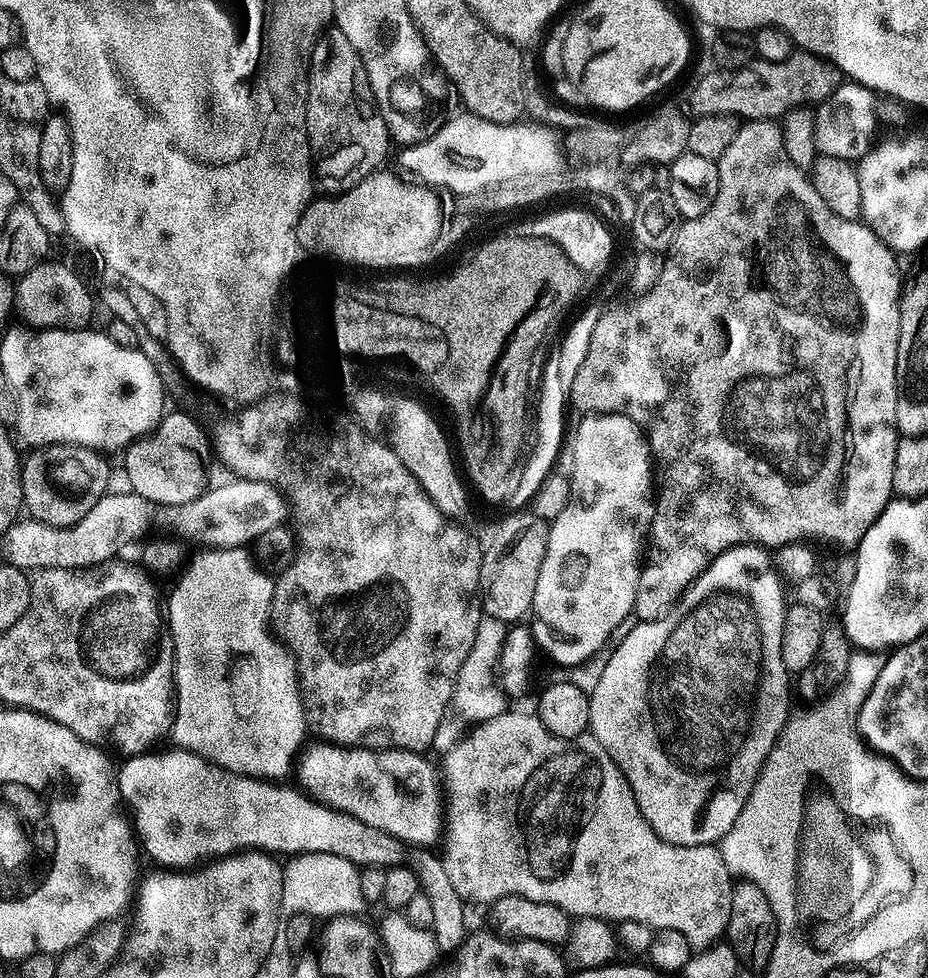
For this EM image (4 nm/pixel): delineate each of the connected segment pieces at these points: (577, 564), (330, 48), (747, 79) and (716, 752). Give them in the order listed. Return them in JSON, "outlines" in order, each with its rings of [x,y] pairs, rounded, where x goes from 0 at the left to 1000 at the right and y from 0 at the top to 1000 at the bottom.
{"outlines":[[[[629,423],[624,428],[625,435],[621,438],[621,451],[616,454],[615,503],[613,505],[613,513],[598,532],[594,533],[591,541],[591,561],[588,562],[588,571],[584,575],[584,583],[580,583],[580,599],[575,603],[575,616],[573,617],[575,630],[579,630],[595,645],[582,646],[579,650],[577,647],[577,657],[579,654],[595,670],[595,675],[599,679],[625,679],[628,675],[636,674],[658,652],[659,645],[676,630],[680,631],[682,629],[683,607],[685,606],[692,580],[692,557],[695,555],[696,545],[699,543],[705,522],[705,471],[700,465],[698,448],[694,439],[673,425]]],[[[361,27],[342,40],[336,51],[332,67],[330,133],[336,151],[338,184],[349,198],[375,196],[406,175],[418,160],[418,130],[405,108],[394,67],[390,67],[390,59],[386,59],[386,51],[377,47],[373,35]]],[[[865,51],[855,52],[853,57],[843,63],[825,63],[816,59],[802,70],[792,71],[788,77],[776,72],[768,75],[768,78],[756,79],[744,91],[744,98],[750,102],[744,110],[750,119],[773,115],[795,119],[803,124],[836,121],[862,107],[885,106],[899,96],[899,92],[903,92],[907,84],[907,75],[900,65],[887,57]]],[[[797,557],[779,564],[767,572],[767,576],[736,609],[724,619],[713,632],[682,637],[682,642],[668,654],[668,660],[655,671],[642,700],[636,703],[636,738],[637,752],[651,764],[653,771],[670,787],[675,800],[679,800],[679,808],[683,808],[683,816],[688,828],[696,836],[696,840],[713,857],[731,865],[756,865],[772,863],[791,845],[791,836],[800,830],[804,816],[817,796],[817,791],[841,747],[849,739],[849,703],[851,708],[851,688],[847,685],[847,677],[843,677],[843,636],[845,635],[846,598],[833,581],[833,570],[818,557]]]]}

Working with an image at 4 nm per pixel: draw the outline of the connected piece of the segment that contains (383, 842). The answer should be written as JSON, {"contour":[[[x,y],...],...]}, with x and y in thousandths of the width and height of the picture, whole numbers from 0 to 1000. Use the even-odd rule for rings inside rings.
{"contour":[[[186,764],[185,769],[168,768],[172,767],[161,767],[150,773],[137,774],[133,778],[135,781],[128,782],[127,801],[130,819],[140,831],[140,842],[153,864],[154,874],[156,871],[162,878],[169,879],[172,882],[169,884],[181,890],[198,890],[212,881],[223,880],[225,877],[249,875],[260,869],[279,869],[290,873],[346,871],[347,873],[364,874],[365,877],[375,878],[385,885],[414,888],[416,883],[414,875],[418,875],[417,882],[419,884],[427,885],[434,880],[450,898],[453,911],[459,914],[459,918],[463,918],[463,926],[468,934],[464,950],[470,960],[471,970],[475,974],[487,975],[500,962],[502,921],[489,910],[489,905],[485,903],[485,894],[481,894],[477,878],[471,872],[469,875],[464,866],[438,863],[434,859],[425,857],[425,853],[416,853],[416,849],[394,845],[377,832],[344,822],[342,818],[318,805],[316,805],[317,807],[302,806],[306,804],[297,800],[278,798],[275,793],[262,793],[255,789],[249,789],[239,783],[227,781],[226,778],[213,771],[202,769],[199,765]],[[319,825],[329,826],[332,830],[342,830],[345,834],[324,840],[323,847],[332,855],[302,855],[302,850],[315,838],[315,826]]]}

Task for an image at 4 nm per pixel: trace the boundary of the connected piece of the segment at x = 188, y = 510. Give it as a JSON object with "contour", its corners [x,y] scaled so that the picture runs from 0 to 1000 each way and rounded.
{"contour":[[[258,489],[247,490],[248,493],[235,496],[233,499],[225,498],[218,506],[209,511],[209,513],[198,514],[198,554],[203,556],[216,556],[214,559],[226,562],[237,563],[239,561],[259,560],[273,555],[278,549],[290,547],[292,543],[297,541],[306,532],[309,531],[309,512],[306,510],[305,504],[298,502],[297,499],[291,497],[289,494],[282,494],[278,491],[261,491]]]}

